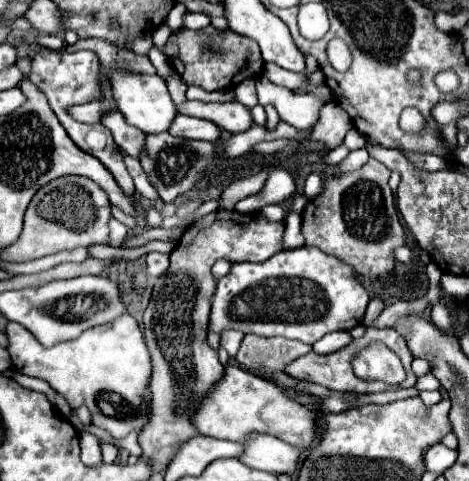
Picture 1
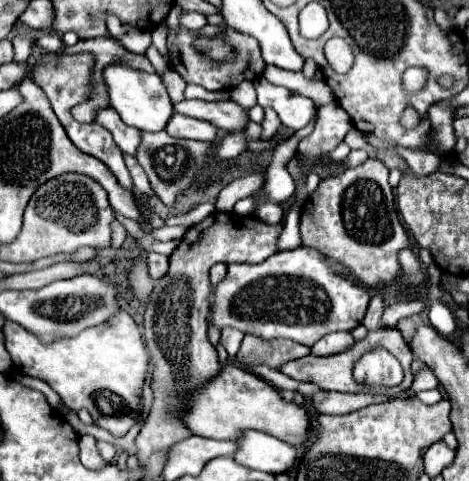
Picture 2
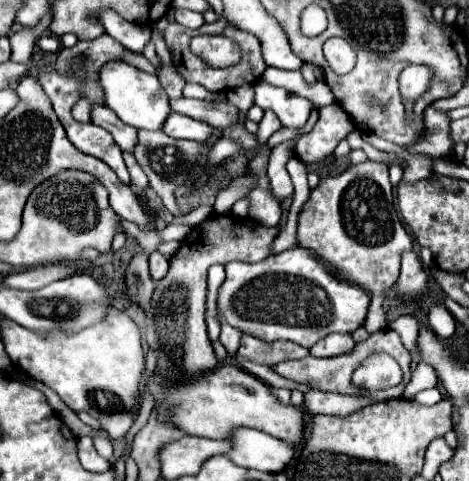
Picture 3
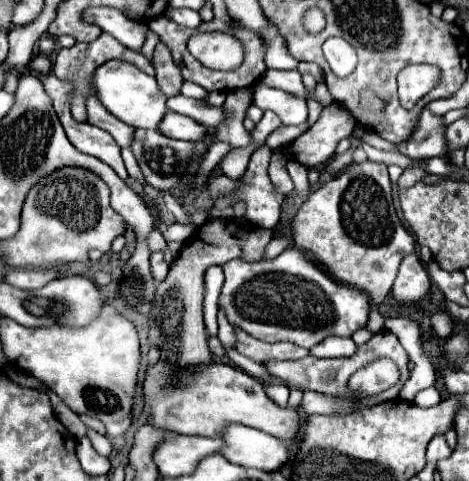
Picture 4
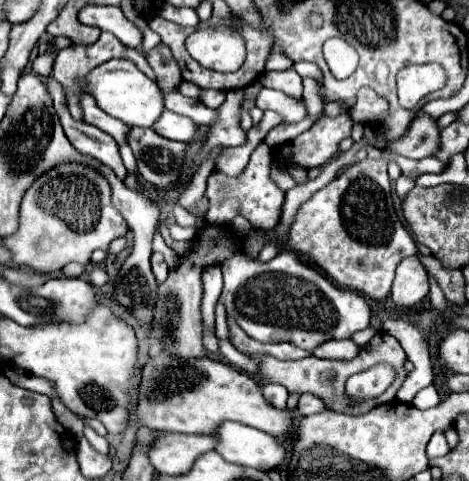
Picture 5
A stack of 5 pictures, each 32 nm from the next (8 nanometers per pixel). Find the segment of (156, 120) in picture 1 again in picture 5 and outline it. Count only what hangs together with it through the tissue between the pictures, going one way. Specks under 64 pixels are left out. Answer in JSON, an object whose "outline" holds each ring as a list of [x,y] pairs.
{"outline":[[[108,60],[100,64],[84,78],[84,88],[88,94],[96,98],[98,106],[104,108],[104,112],[122,120],[128,126],[152,128],[154,122],[164,112],[164,96],[158,84],[128,60]]]}

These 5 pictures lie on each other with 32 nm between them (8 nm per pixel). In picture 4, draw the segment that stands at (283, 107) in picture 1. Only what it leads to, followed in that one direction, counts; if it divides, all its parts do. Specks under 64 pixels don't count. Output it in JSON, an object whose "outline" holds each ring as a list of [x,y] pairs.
{"outline":[[[264,82],[254,86],[254,104],[262,110],[276,112],[282,124],[304,124],[308,118],[306,98],[296,98],[278,88],[268,88]]]}

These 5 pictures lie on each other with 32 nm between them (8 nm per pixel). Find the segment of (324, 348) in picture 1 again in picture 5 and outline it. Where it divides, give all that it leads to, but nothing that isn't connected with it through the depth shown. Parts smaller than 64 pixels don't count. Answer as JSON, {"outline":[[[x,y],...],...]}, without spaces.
{"outline":[[[326,340],[324,344],[312,350],[312,356],[332,360],[352,360],[358,354],[358,350],[360,346],[356,346],[352,340]]]}

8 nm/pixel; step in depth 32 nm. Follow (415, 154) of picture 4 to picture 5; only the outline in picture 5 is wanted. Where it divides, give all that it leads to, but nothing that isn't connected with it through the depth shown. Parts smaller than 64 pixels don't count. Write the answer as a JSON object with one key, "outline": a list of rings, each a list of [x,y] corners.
{"outline":[[[426,112],[416,116],[416,120],[402,138],[390,142],[390,152],[402,154],[406,158],[416,158],[416,150],[418,150],[418,158],[434,156],[436,148],[440,148],[438,120]]]}

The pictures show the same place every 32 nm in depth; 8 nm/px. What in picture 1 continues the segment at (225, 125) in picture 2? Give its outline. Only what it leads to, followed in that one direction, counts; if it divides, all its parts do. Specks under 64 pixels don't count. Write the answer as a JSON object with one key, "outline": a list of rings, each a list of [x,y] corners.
{"outline":[[[186,102],[178,106],[182,114],[196,116],[196,118],[206,118],[220,128],[236,134],[236,132],[246,132],[254,120],[250,114],[250,108],[246,108],[240,102],[226,102],[226,104],[204,104],[204,102]]]}

